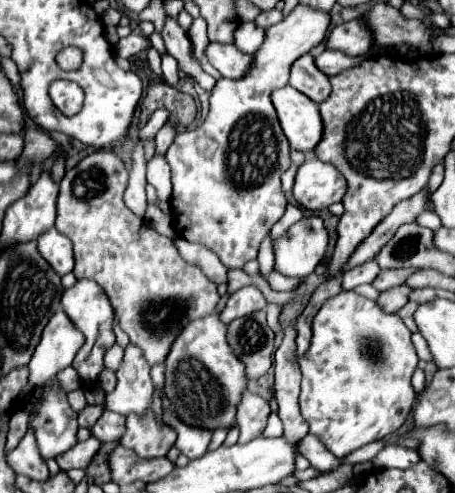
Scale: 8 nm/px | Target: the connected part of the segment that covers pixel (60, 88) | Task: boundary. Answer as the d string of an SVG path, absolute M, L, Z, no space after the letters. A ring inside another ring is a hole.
M54 81L50 85L50 97L62 115L76 115L84 103L84 91L74 81Z

